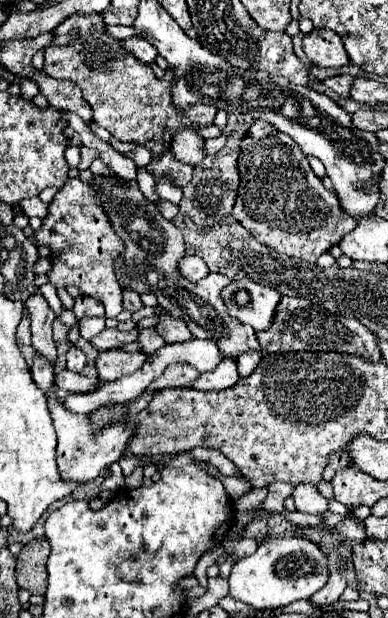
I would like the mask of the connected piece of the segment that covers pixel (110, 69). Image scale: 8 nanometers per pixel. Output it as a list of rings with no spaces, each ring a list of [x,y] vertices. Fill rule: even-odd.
[[[59,24],[55,30],[55,40],[45,48],[43,72],[51,78],[73,80],[81,88],[83,98],[93,108],[93,122],[97,126],[103,126],[117,140],[139,142],[153,154],[163,154],[157,156],[147,166],[147,170],[153,176],[169,174],[175,178],[175,184],[185,186],[187,180],[191,180],[193,166],[183,164],[171,156],[171,138],[179,128],[187,128],[191,124],[213,124],[213,118],[217,114],[215,106],[195,104],[185,110],[177,108],[171,102],[173,69],[168,67],[164,76],[157,79],[145,62],[137,60],[131,54],[125,54],[119,48],[119,40],[109,36],[103,26],[105,24]]]

